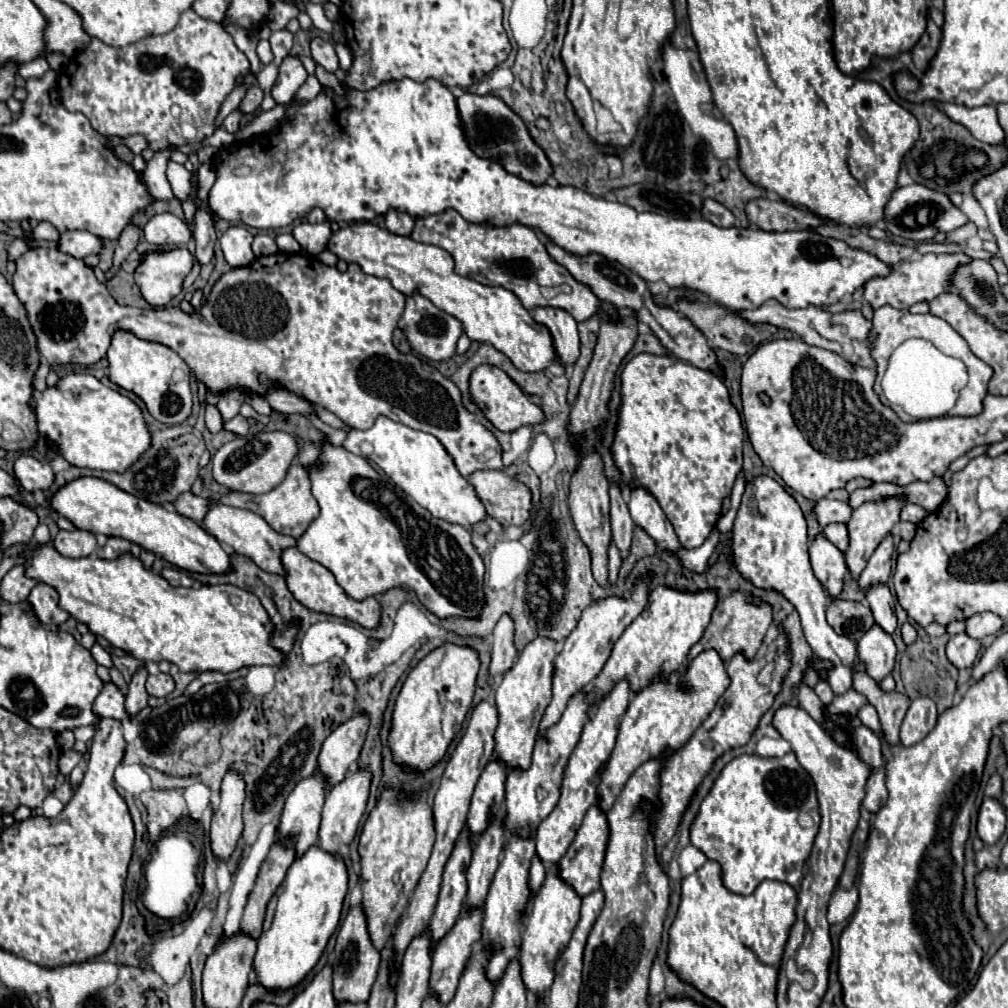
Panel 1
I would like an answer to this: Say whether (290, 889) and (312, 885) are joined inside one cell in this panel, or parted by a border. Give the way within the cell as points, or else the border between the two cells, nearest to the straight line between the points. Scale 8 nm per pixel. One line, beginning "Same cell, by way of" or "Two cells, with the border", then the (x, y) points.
Same cell, by way of (300, 892)

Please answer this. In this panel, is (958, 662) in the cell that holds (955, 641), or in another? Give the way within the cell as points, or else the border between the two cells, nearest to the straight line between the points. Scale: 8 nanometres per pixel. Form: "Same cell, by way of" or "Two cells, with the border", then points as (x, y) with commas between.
Same cell, by way of (953, 651)

